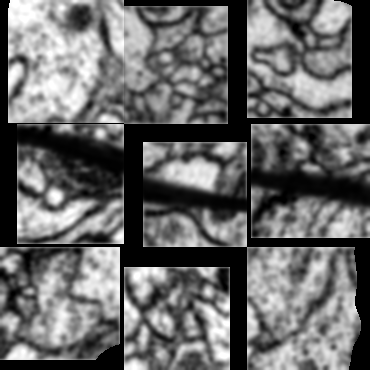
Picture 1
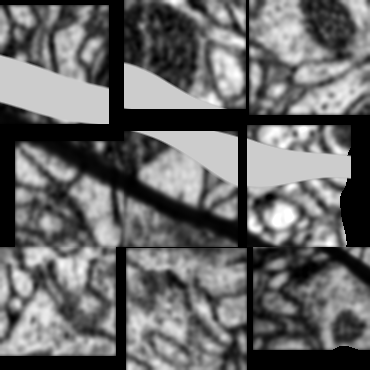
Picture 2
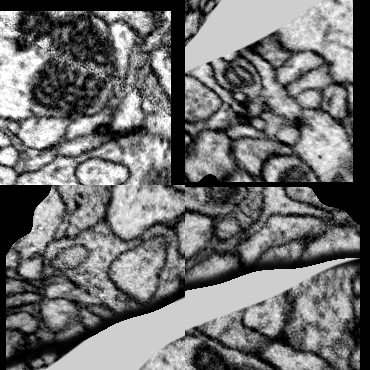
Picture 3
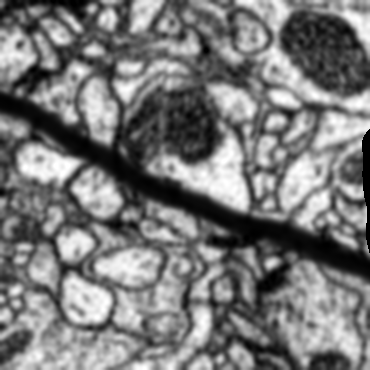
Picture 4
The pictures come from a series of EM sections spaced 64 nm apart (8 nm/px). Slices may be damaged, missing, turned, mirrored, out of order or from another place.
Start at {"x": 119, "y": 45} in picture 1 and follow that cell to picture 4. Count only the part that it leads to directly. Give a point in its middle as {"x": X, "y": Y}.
{"x": 302, "y": 123}

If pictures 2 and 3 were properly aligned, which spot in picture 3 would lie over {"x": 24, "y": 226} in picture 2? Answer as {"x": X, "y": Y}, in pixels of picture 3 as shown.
{"x": 243, "y": 209}

